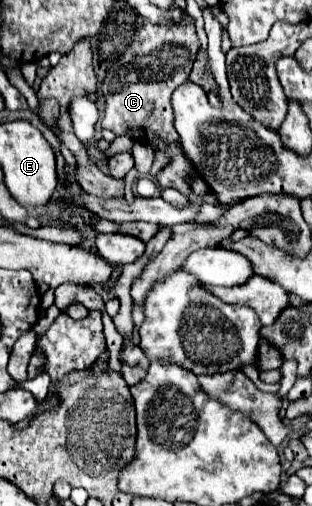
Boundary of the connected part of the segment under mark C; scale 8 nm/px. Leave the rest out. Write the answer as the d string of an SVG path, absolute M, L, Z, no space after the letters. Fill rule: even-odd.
M186 22L184 26L142 28L100 82L100 92L106 100L100 126L112 130L116 136L128 136L130 130L132 140L138 144L150 144L154 138L176 142L178 132L172 124L174 114L170 96L182 82L188 80L198 50L200 42L192 22Z

